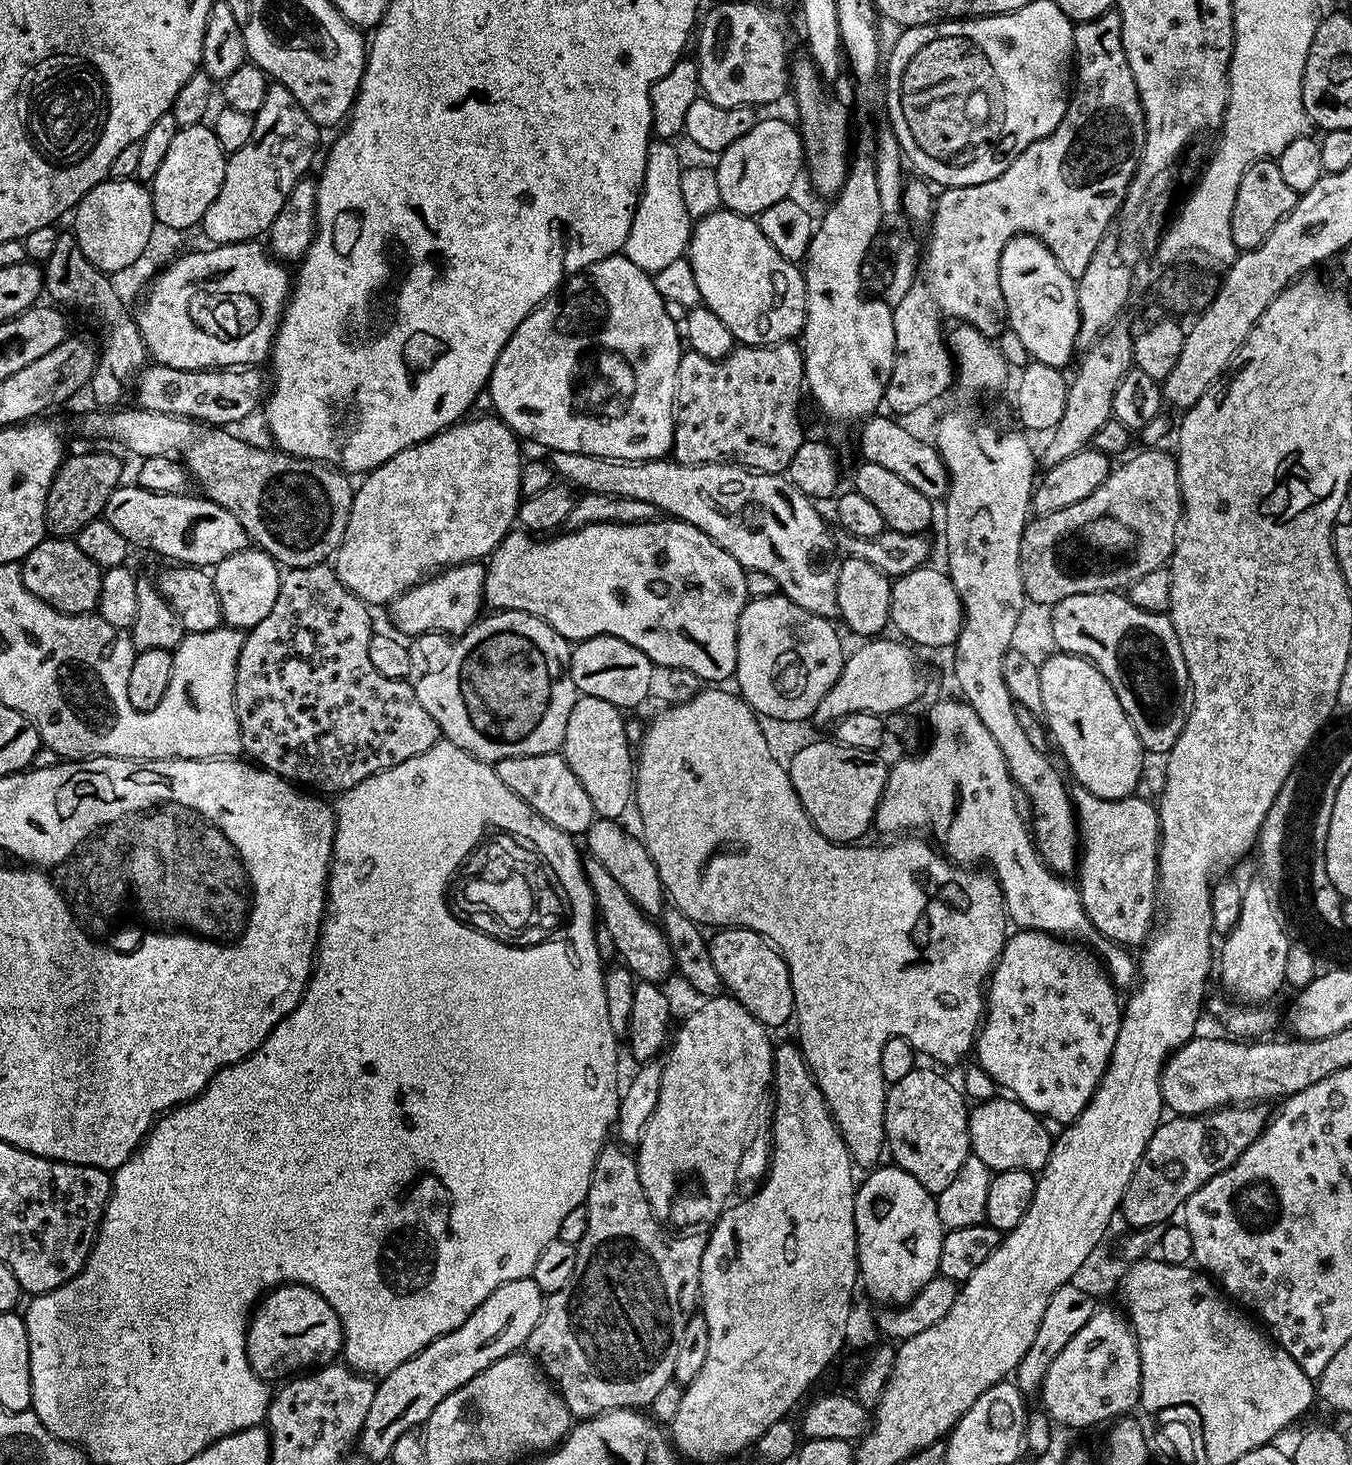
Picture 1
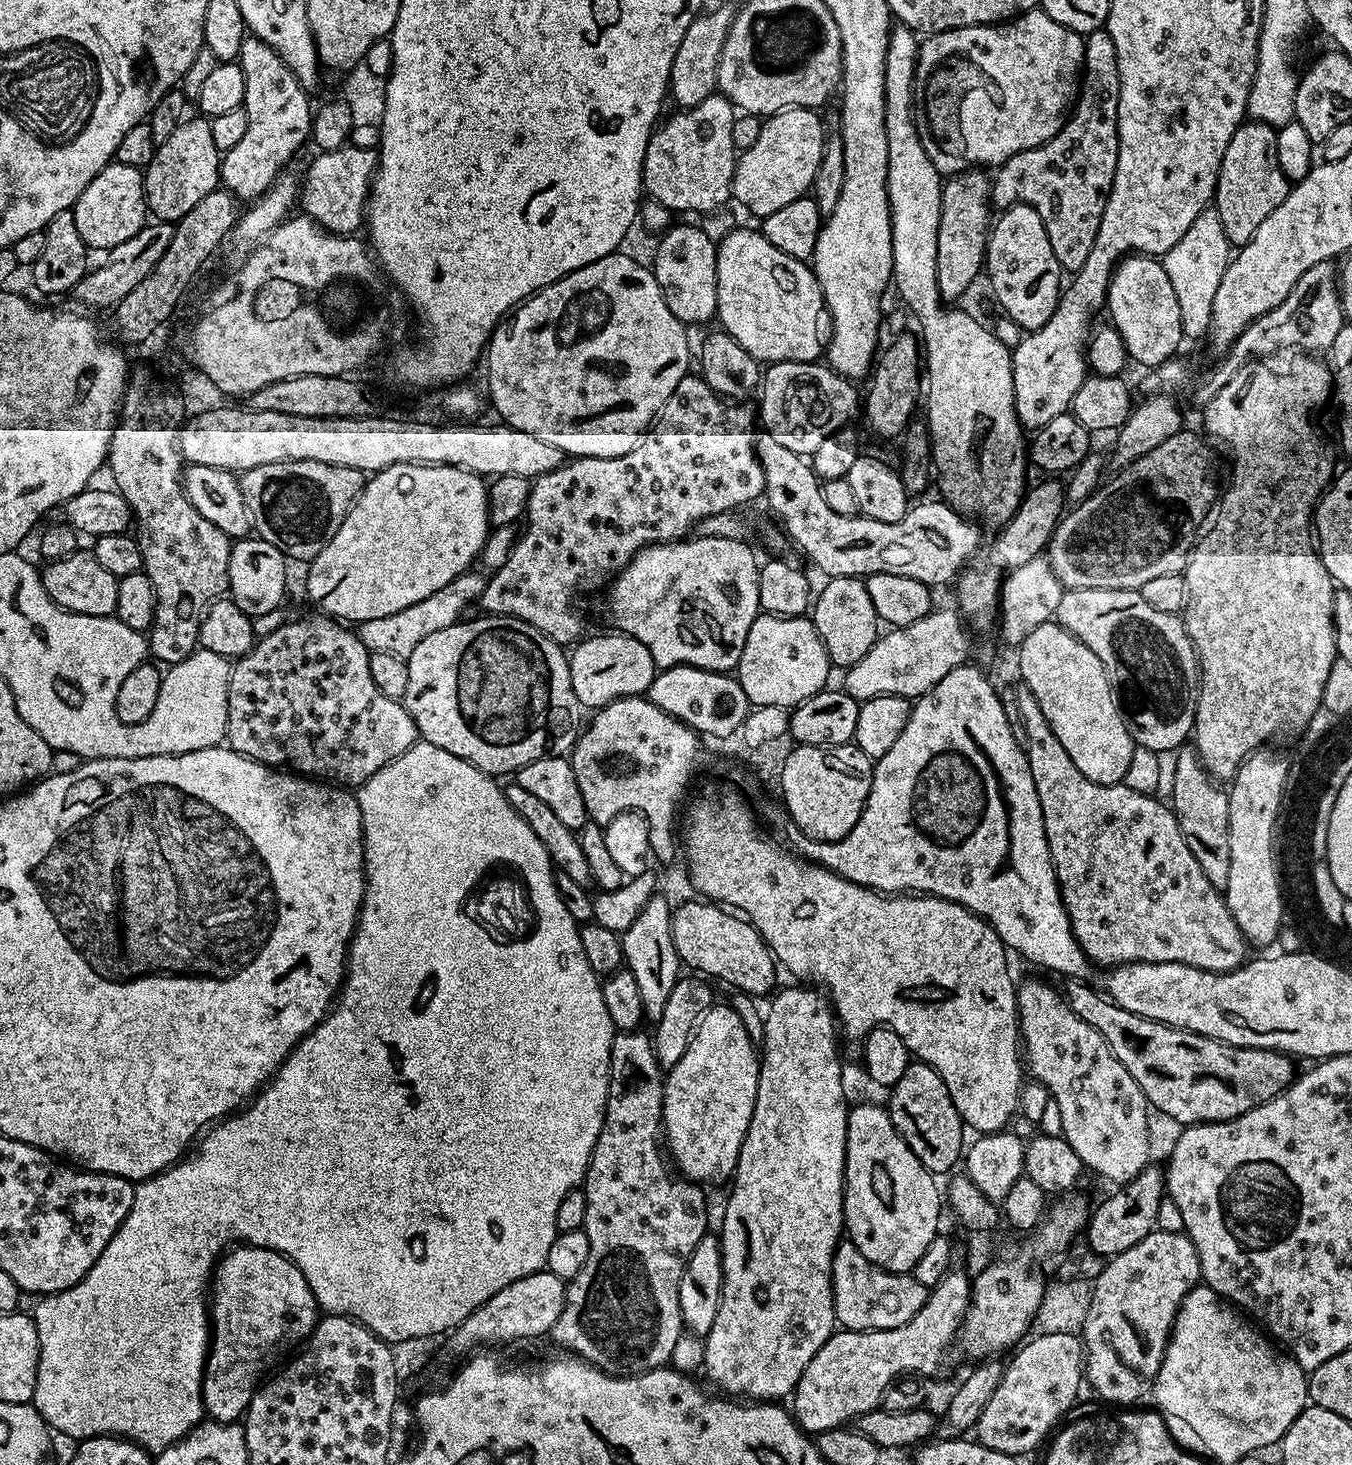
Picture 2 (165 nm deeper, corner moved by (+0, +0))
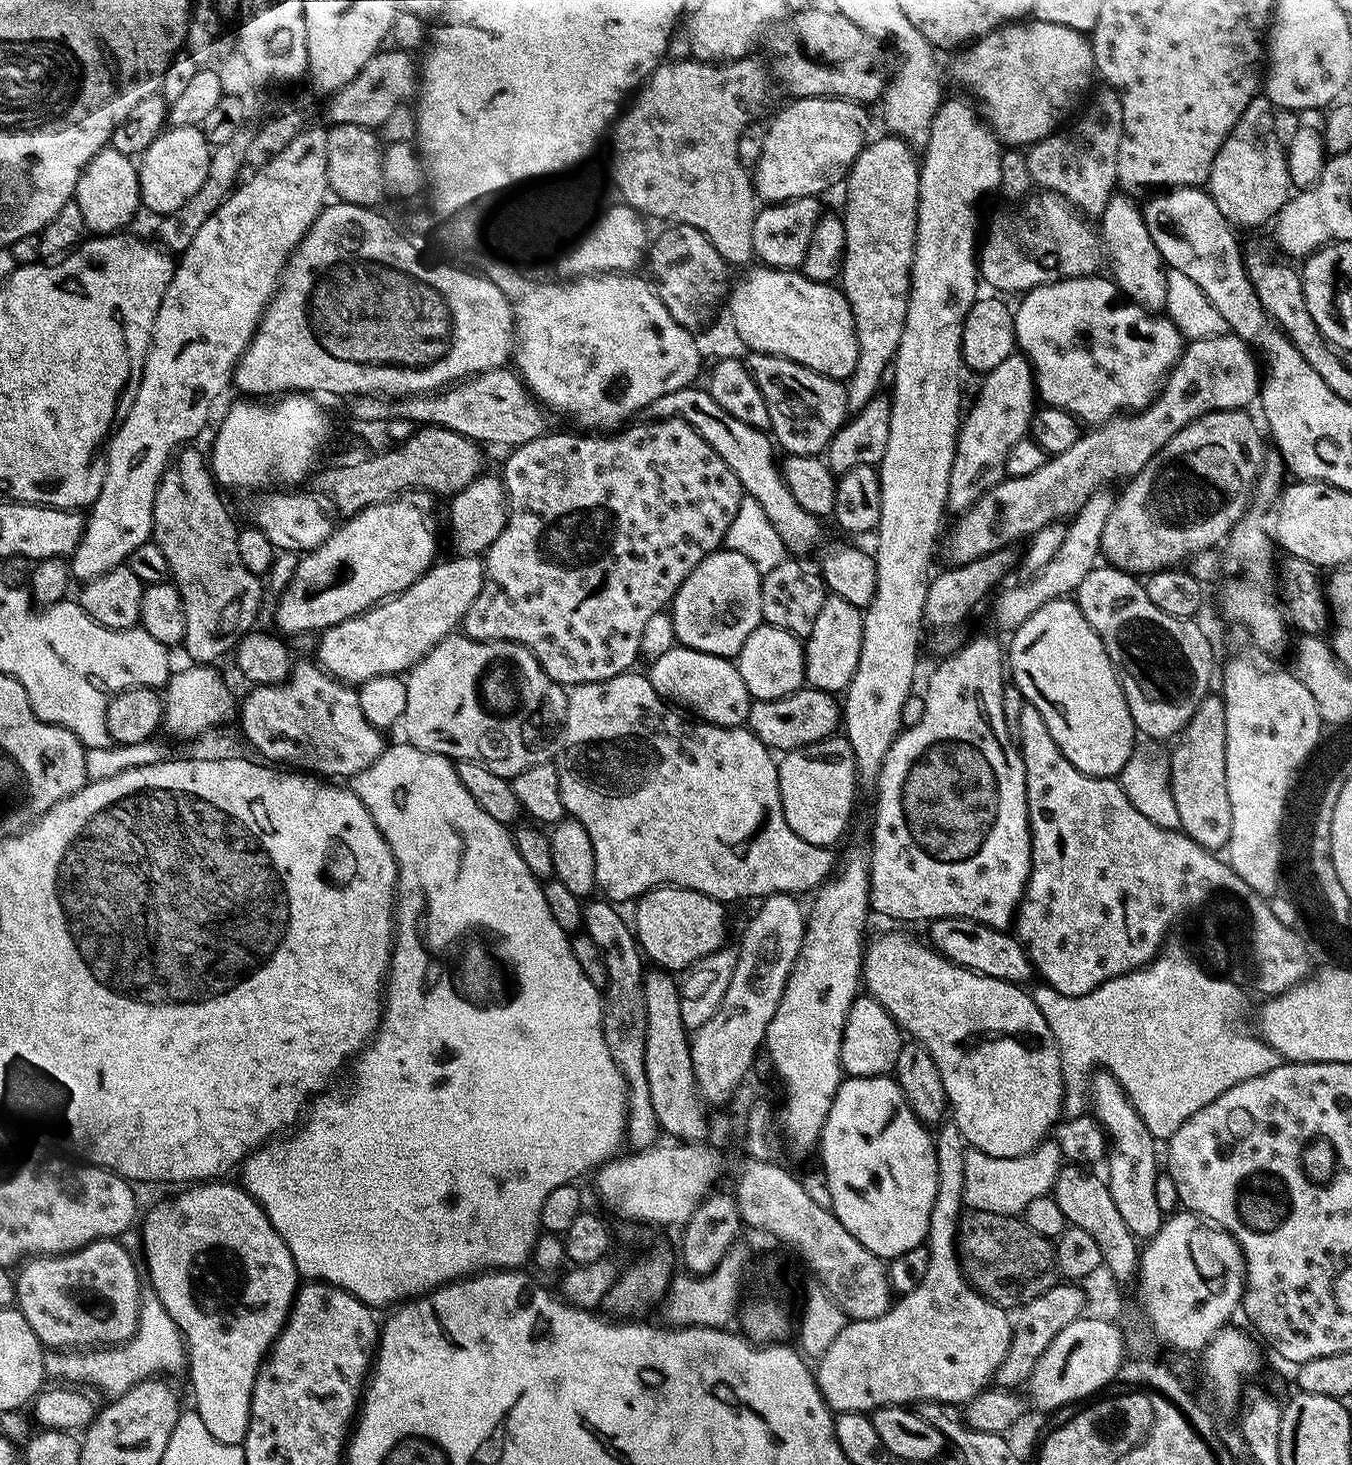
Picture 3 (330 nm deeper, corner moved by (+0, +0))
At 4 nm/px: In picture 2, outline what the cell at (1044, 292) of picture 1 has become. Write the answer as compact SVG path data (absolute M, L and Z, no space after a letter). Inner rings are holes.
M1011 204L995 217L988 233L988 251L986 253L986 276L988 284L1000 303L1000 312L1018 325L1022 330L1031 330L1046 326L1054 314L1060 301L1062 291L1062 269L1054 250L1050 246L1050 238L1046 234L1046 226L1038 214L1029 204Z

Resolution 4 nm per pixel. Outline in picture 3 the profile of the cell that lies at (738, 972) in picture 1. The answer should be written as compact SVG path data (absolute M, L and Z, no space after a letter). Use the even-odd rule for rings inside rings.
M661 886L652 889L651 892L645 892L635 901L634 907L636 907L636 924L634 920L636 942L640 946L641 953L651 963L652 960L656 963L653 965L657 969L680 974L687 970L695 960L701 960L706 954L714 954L718 949L725 947L724 935L728 932L728 920L724 917L725 905L706 894L689 888Z

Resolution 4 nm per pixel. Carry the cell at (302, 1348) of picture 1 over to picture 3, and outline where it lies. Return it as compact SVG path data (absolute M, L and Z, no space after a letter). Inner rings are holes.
M201 1182L188 1187L177 1196L172 1196L169 1200L160 1200L144 1216L144 1229L140 1236L144 1239L144 1264L148 1267L146 1280L152 1283L155 1299L170 1314L170 1318L178 1326L181 1336L184 1337L186 1349L186 1376L192 1379L192 1396L196 1399L194 1411L202 1418L202 1423L206 1425L206 1430L218 1438L218 1442L227 1444L240 1444L246 1438L246 1430L250 1426L250 1402L252 1401L252 1391L256 1375L260 1365L264 1363L269 1352L272 1351L272 1344L280 1336L280 1331L284 1328L284 1323L288 1320L288 1311L292 1309L292 1302L296 1299L298 1291L298 1273L296 1263L288 1249L288 1241L274 1230L270 1218L262 1210L262 1206L254 1197L248 1193L239 1183L224 1184L228 1182Z

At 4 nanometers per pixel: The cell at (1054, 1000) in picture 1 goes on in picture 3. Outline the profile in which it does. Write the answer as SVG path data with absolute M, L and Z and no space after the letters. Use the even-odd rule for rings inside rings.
M1103 1070L1097 1071L1090 1081L1090 1108L1094 1117L1107 1133L1111 1147L1124 1152L1124 1156L1109 1155L1108 1176L1106 1183L1114 1198L1114 1206L1118 1206L1118 1214L1122 1214L1122 1222L1132 1231L1137 1241L1147 1242L1164 1225L1165 1213L1158 1210L1158 1201L1154 1195L1154 1182L1158 1175L1156 1169L1157 1141L1146 1130L1142 1118L1134 1110L1134 1106L1124 1093L1124 1087L1112 1075Z

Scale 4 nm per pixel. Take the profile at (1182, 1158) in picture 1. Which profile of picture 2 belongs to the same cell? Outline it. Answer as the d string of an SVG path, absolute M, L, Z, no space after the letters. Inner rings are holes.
M1155 1166L1142 1169L1127 1184L1117 1187L1113 1196L1108 1196L1100 1205L1091 1209L1086 1225L1087 1247L1105 1258L1122 1254L1130 1246L1142 1242L1156 1228L1158 1206L1166 1199L1166 1176Z

